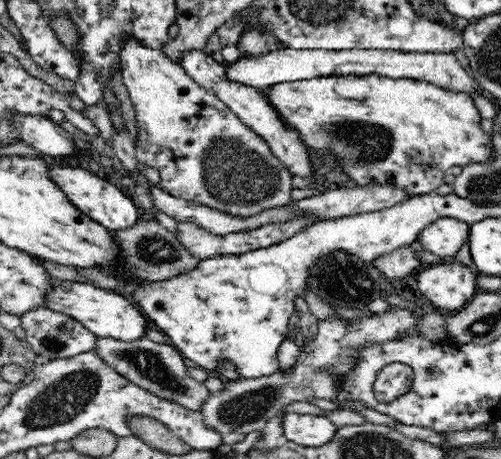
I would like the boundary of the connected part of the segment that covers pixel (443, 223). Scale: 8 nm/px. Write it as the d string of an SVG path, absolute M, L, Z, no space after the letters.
M439 218L421 230L421 246L433 255L455 256L468 241L470 225L455 218Z

